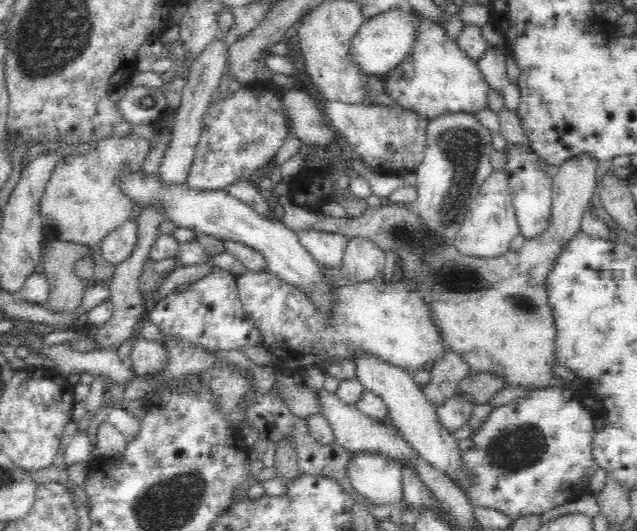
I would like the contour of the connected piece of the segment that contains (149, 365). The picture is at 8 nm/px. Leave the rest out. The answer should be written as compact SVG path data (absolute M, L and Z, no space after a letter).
M136 337L128 362L137 376L158 373L166 365L166 350L156 340Z

